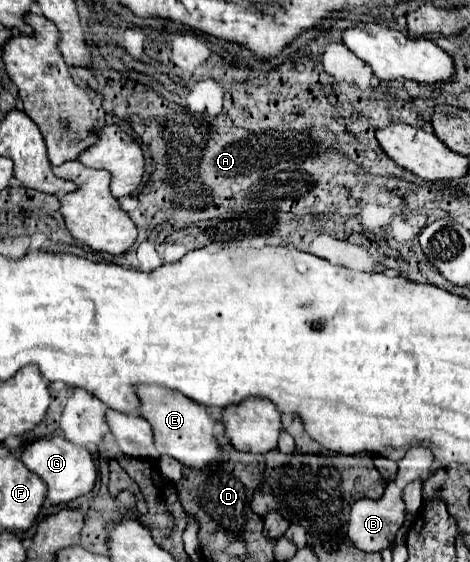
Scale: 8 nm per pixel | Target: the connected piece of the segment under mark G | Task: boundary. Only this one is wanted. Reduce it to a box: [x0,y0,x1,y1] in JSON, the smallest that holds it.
[21,436,97,504]

